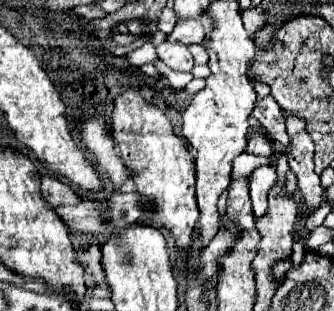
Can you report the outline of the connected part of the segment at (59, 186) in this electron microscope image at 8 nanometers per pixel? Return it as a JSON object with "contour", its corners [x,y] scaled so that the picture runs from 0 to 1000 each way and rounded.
{"contour":[[[129,566],[123,579],[123,617],[141,637],[153,662],[189,662],[189,656],[237,656],[249,650],[243,630],[195,585],[183,585],[165,566]]]}

